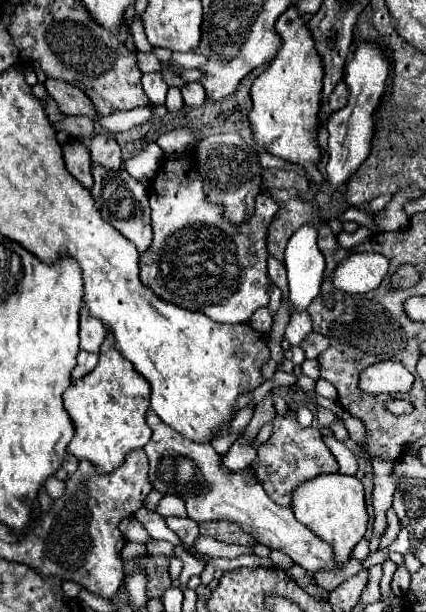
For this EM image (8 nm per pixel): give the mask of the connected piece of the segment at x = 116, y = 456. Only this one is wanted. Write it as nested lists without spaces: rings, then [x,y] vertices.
[[[108,334],[100,348],[100,360],[98,360],[96,368],[90,374],[86,374],[84,378],[74,380],[72,386],[68,388],[68,392],[64,392],[64,406],[76,424],[76,436],[68,444],[68,454],[76,456],[78,460],[88,460],[96,468],[98,474],[106,474],[106,472],[120,468],[124,458],[132,450],[142,448],[152,436],[150,428],[146,426],[146,412],[150,408],[148,392],[150,392],[150,384],[134,370],[134,366],[124,356],[120,356],[120,352],[116,352],[114,336]]]

